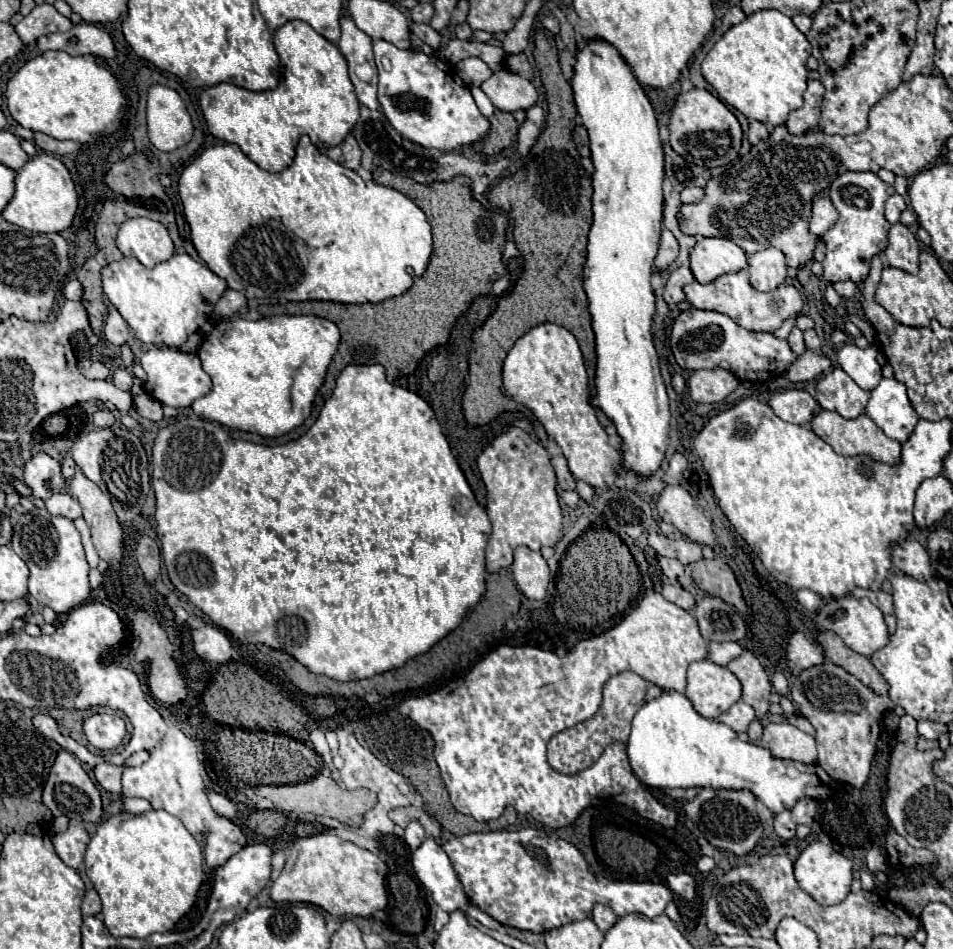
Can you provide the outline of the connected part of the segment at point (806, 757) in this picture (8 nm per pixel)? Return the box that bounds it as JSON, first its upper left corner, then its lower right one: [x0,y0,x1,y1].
[761,723,817,765]

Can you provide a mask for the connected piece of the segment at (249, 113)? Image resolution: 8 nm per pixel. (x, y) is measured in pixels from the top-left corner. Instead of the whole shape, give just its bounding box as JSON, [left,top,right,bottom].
[199,21,359,173]

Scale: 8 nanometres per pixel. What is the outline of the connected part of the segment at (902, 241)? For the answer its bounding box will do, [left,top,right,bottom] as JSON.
[885,223,919,275]

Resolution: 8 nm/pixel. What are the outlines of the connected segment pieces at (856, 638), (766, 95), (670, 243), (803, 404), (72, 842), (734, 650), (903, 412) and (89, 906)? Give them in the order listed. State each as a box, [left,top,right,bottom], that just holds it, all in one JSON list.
[[815,597,889,657],[701,11,811,127],[655,229,679,271],[767,387,817,425],[53,819,89,869],[709,643,743,665],[865,379,919,443],[81,889,101,917]]

